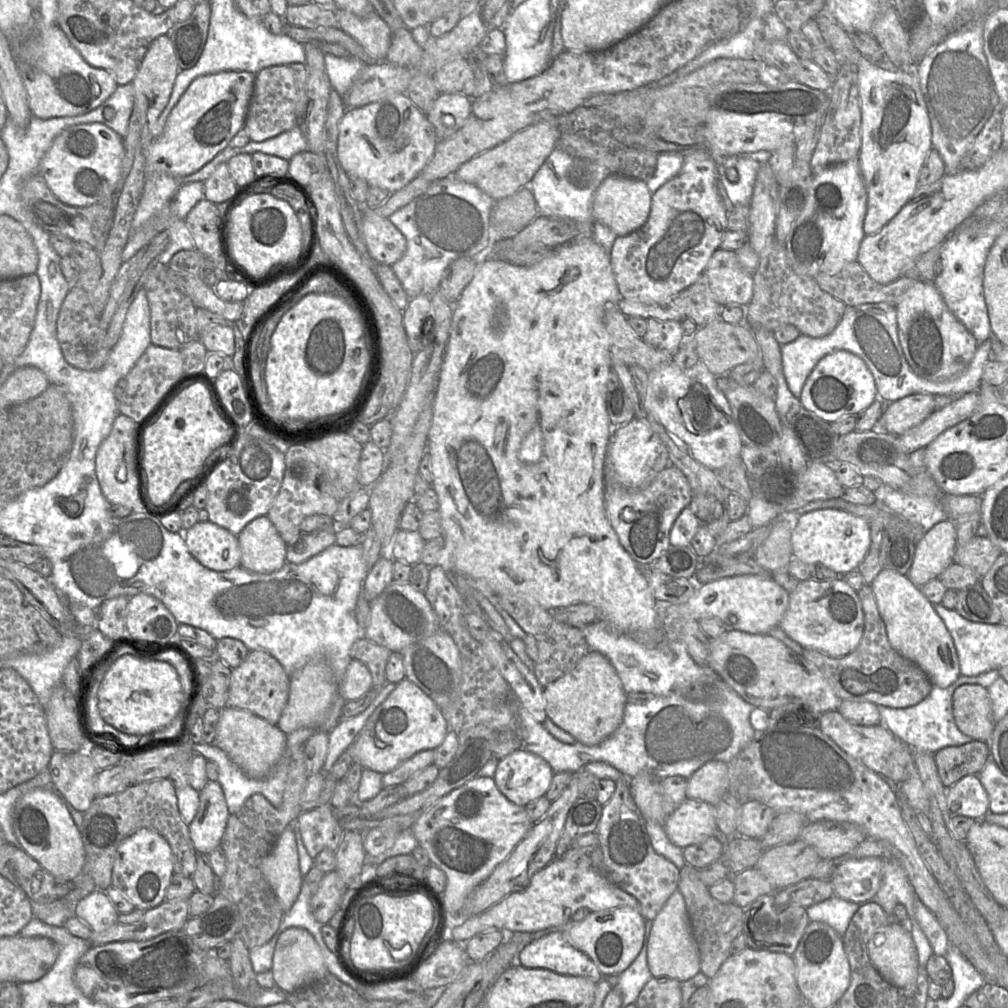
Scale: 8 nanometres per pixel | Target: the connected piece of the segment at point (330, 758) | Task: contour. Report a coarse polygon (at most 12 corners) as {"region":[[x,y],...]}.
{"region":[[397,684],[373,709],[355,719],[341,720],[329,733],[323,768],[329,772],[354,743],[371,714],[387,699]]}

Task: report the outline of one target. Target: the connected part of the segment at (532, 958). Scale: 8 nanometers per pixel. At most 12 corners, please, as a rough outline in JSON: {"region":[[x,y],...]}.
{"region":[[563,930],[527,944],[517,963],[562,975],[603,978]]}

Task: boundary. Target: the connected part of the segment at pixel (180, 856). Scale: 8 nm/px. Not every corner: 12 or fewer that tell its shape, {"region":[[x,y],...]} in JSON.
{"region":[[168,778],[95,797],[82,872],[111,886],[119,844],[143,828],[169,843],[173,874],[196,850]]}

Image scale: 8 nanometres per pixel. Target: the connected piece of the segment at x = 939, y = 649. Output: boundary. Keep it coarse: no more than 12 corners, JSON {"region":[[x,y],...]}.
{"region":[[906,575],[870,585],[891,647],[933,686],[961,675],[953,639]]}

